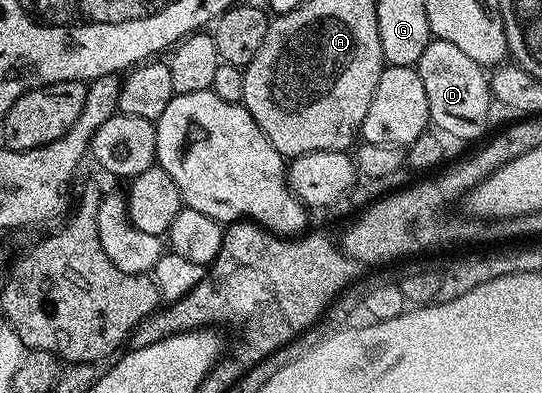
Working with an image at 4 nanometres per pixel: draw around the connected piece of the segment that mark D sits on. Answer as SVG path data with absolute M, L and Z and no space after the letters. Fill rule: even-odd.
M431 39L428 47L424 47L416 68L428 95L428 111L433 128L447 138L455 137L458 141L476 140L490 121L492 94L487 70L478 65L472 55L464 55L456 43L437 39Z

